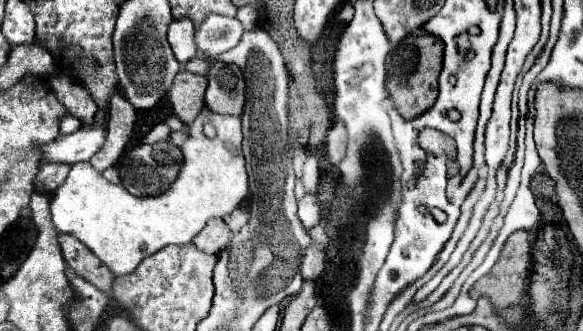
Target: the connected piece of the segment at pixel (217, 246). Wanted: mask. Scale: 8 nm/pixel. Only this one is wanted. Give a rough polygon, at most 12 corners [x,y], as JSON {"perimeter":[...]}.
{"perimeter":[[210,220],[192,242],[206,254],[220,254],[232,232]]}

